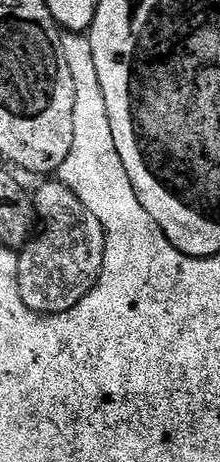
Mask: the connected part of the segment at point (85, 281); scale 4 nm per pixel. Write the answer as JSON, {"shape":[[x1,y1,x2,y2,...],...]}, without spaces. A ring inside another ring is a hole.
{"shape":[[49,179,46,185,41,185,32,194,33,203,37,206,38,218,43,222,39,232,33,240,20,250,17,258,17,282,19,283,19,295,31,311,39,314,66,313,75,307,97,286,101,278,103,267,103,255,105,254,105,227,102,218,91,215,87,207,72,188,69,189,60,180]]}

